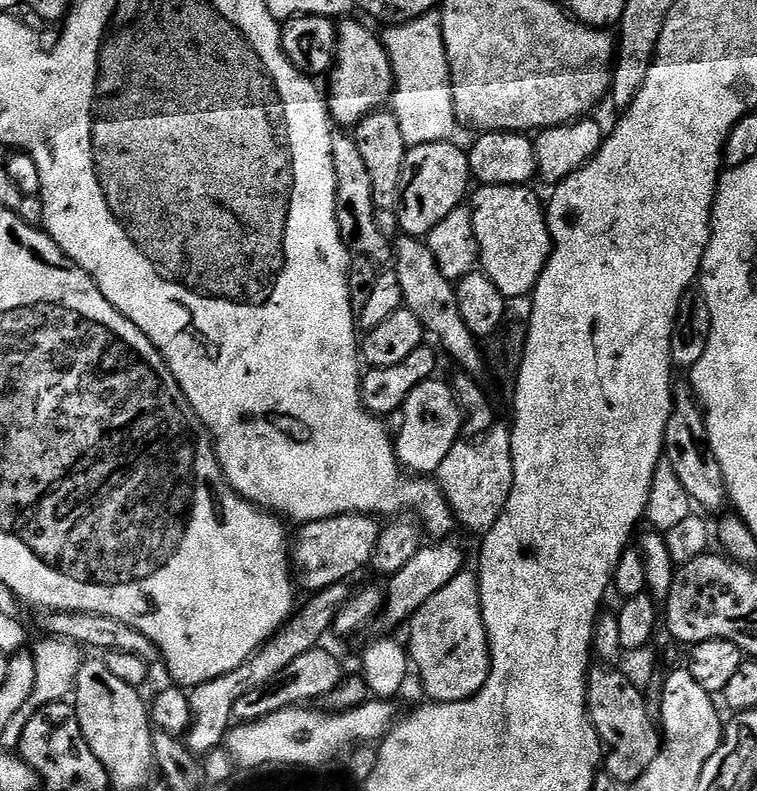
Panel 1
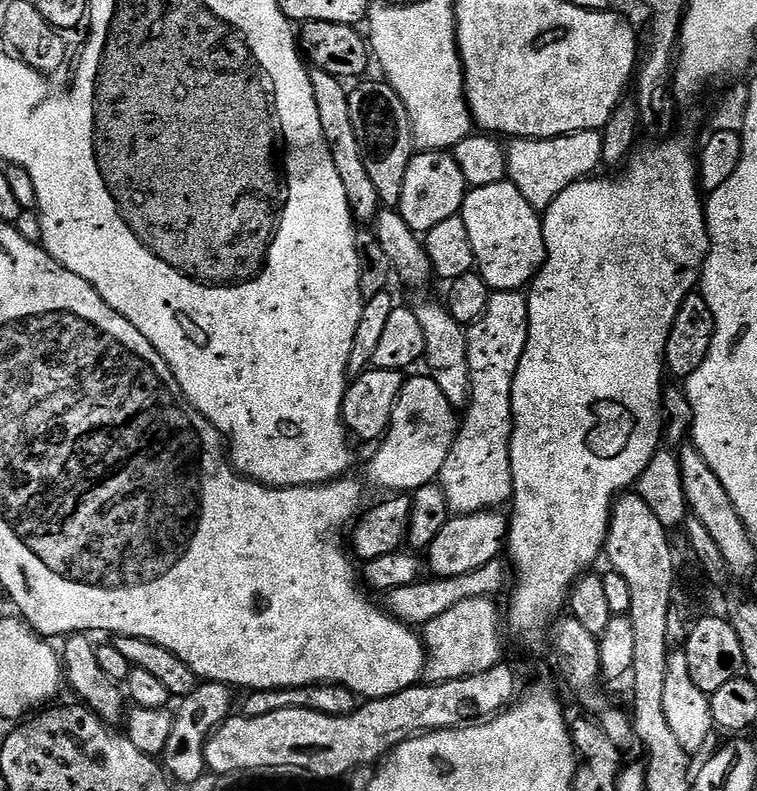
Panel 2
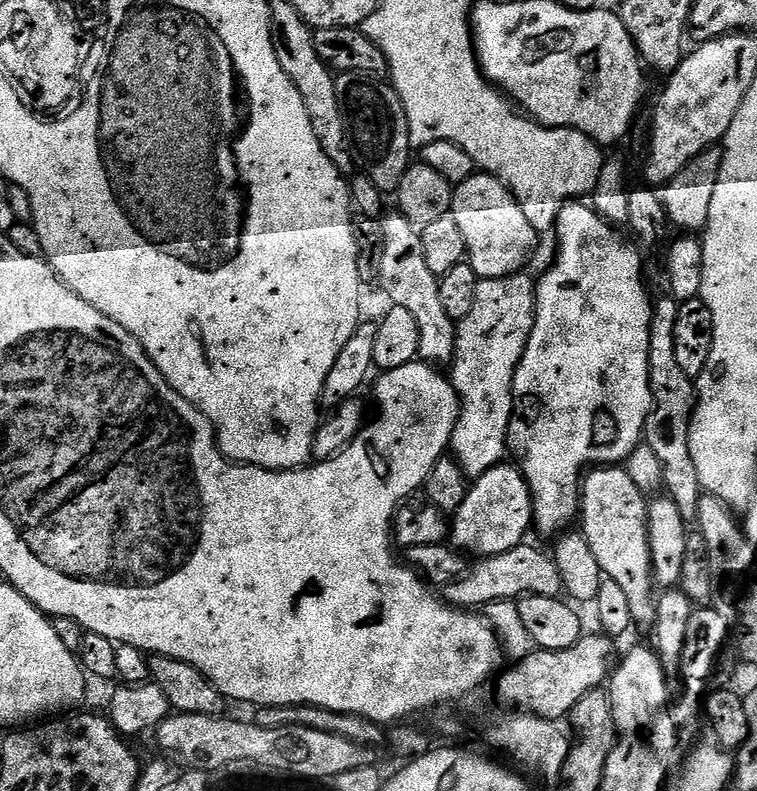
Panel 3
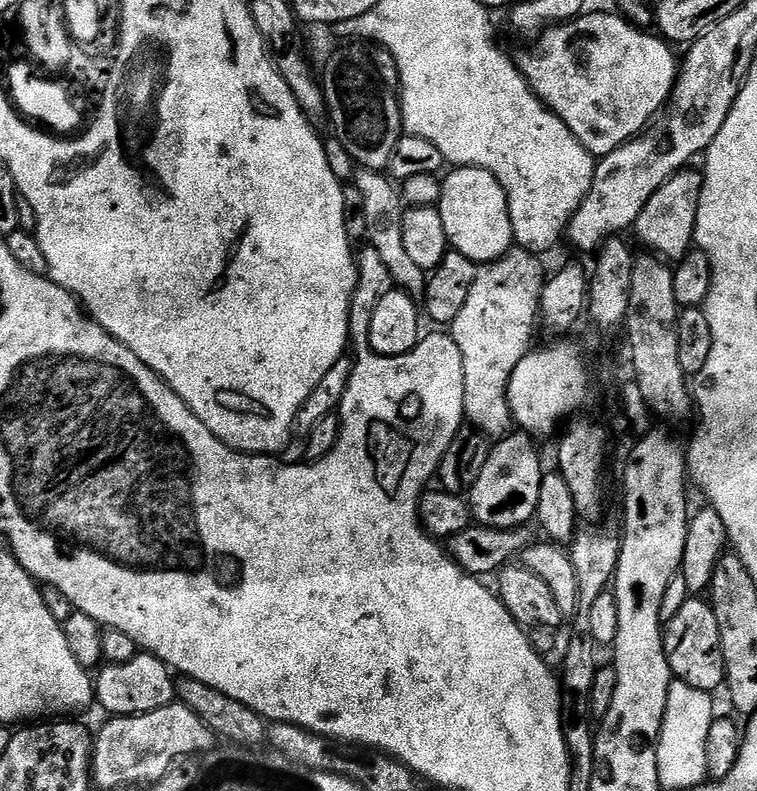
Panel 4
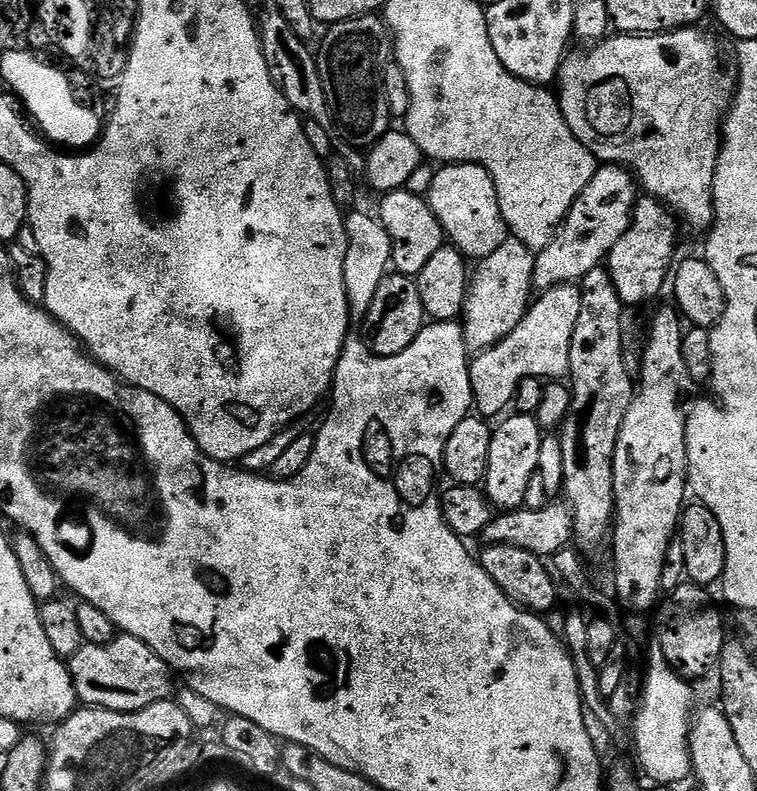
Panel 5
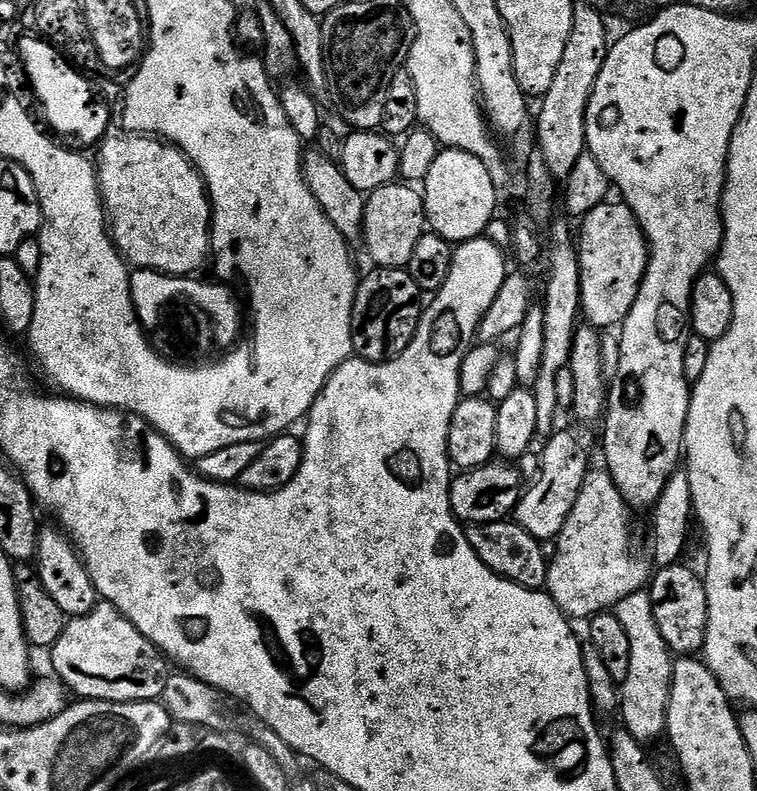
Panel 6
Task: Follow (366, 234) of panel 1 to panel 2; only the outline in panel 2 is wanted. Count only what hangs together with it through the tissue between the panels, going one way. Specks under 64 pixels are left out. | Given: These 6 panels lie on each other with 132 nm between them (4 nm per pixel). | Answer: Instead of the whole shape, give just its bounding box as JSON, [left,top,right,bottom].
[311,72,381,221]

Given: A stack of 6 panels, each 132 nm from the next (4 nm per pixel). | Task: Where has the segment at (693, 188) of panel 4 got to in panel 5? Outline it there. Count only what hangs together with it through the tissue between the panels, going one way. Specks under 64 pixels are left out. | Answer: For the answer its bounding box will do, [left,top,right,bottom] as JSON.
[606,198,678,305]

